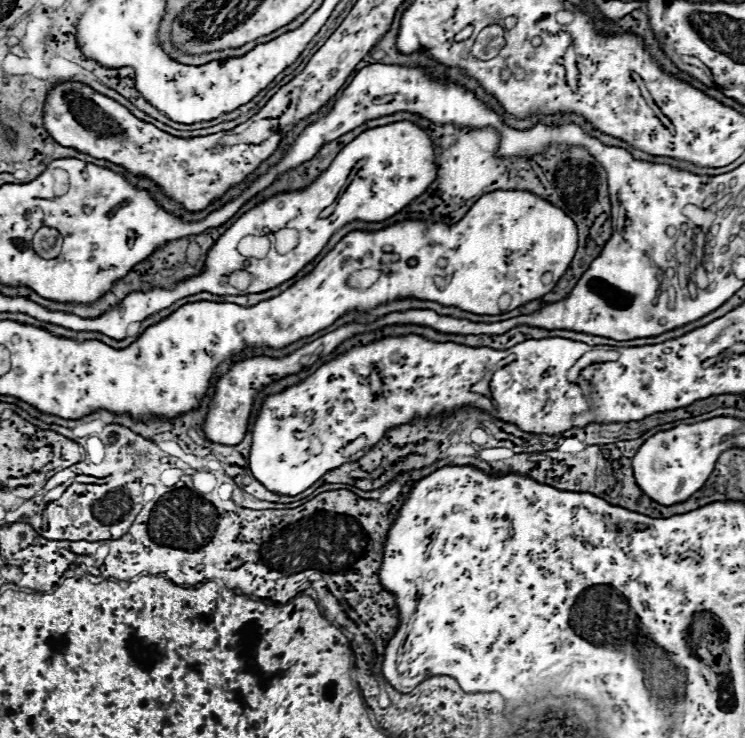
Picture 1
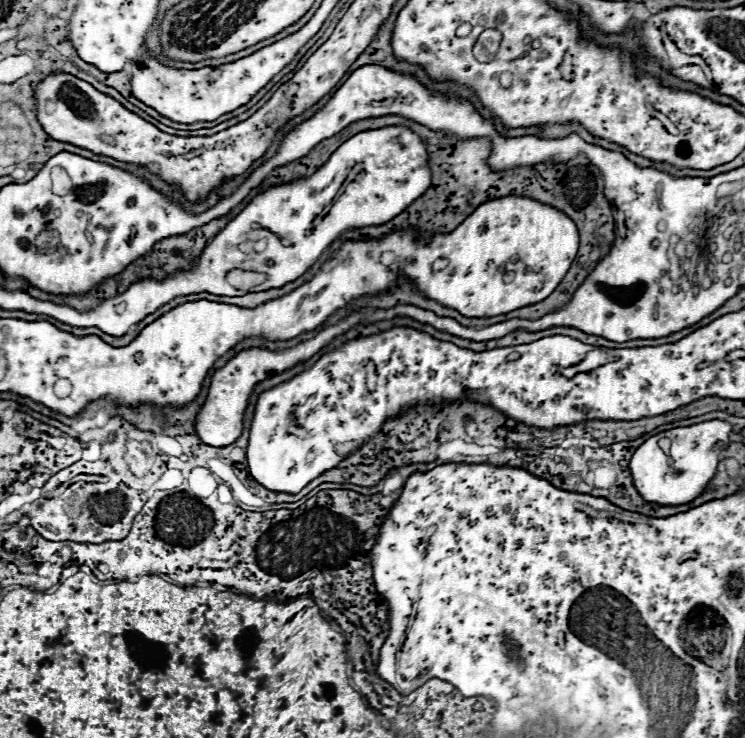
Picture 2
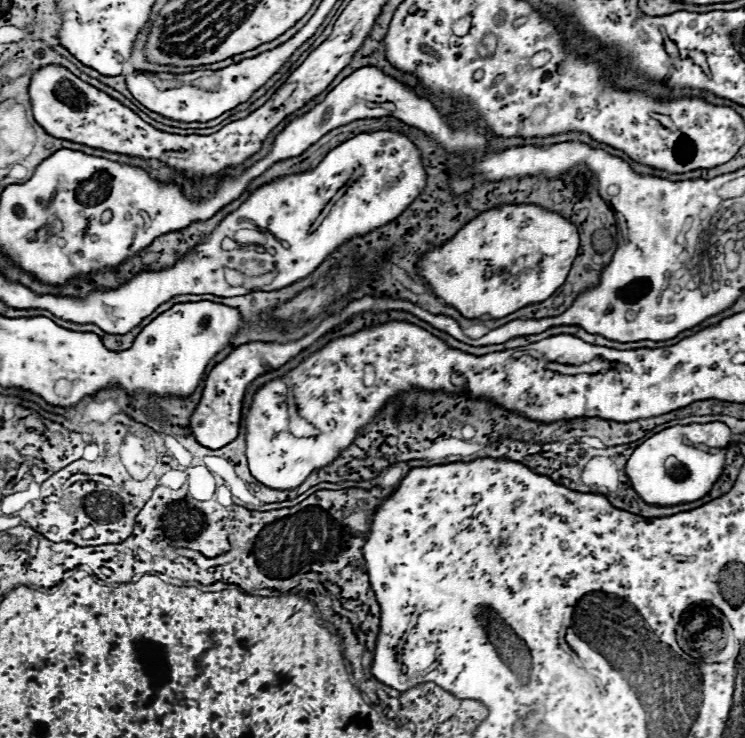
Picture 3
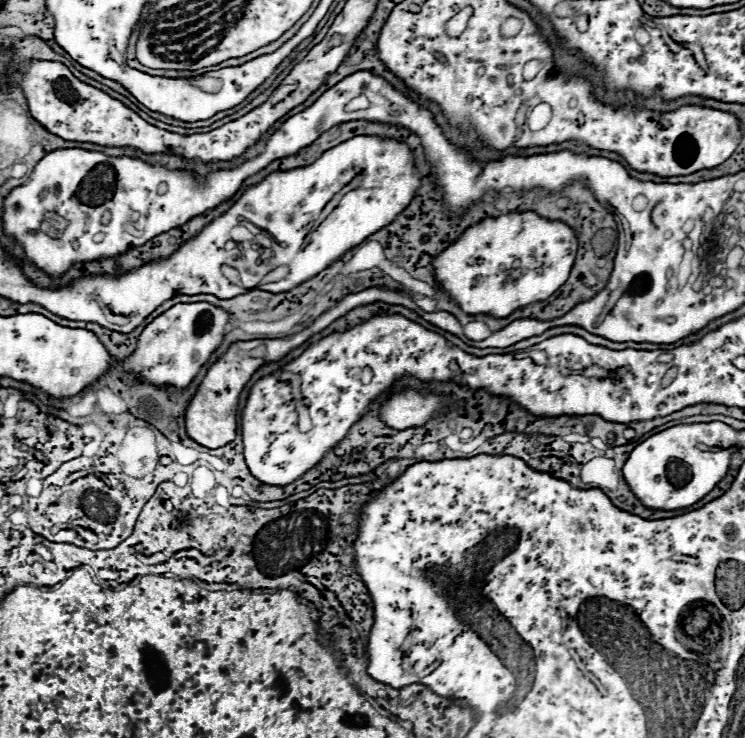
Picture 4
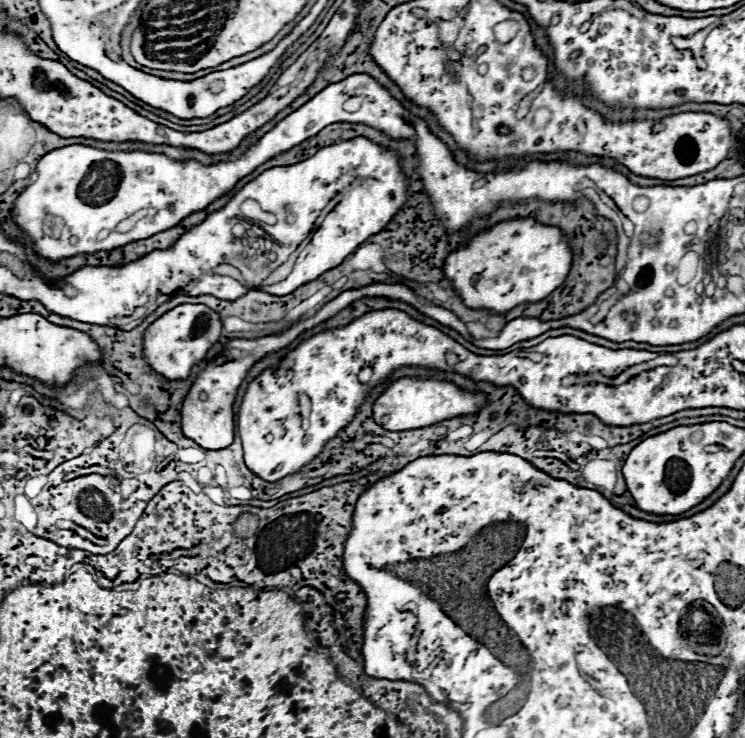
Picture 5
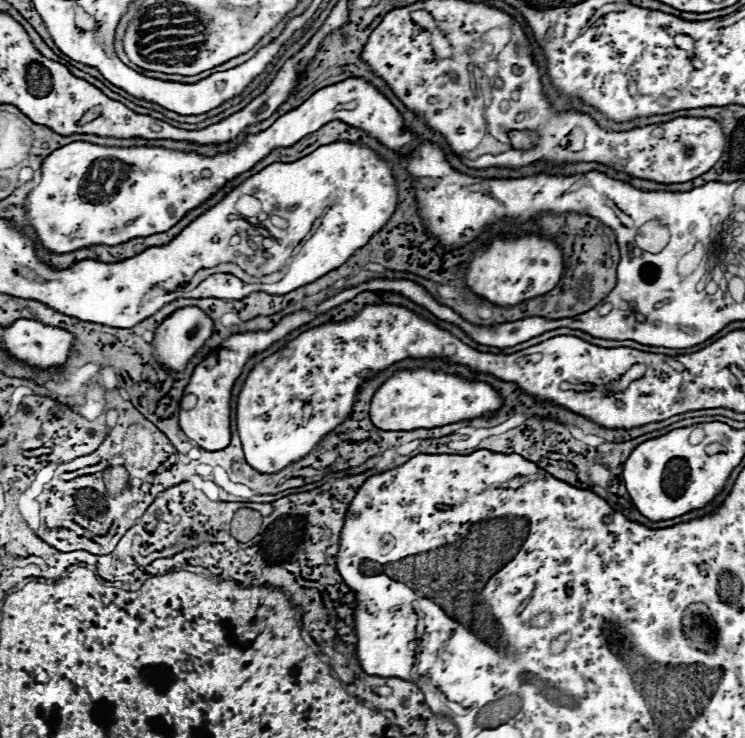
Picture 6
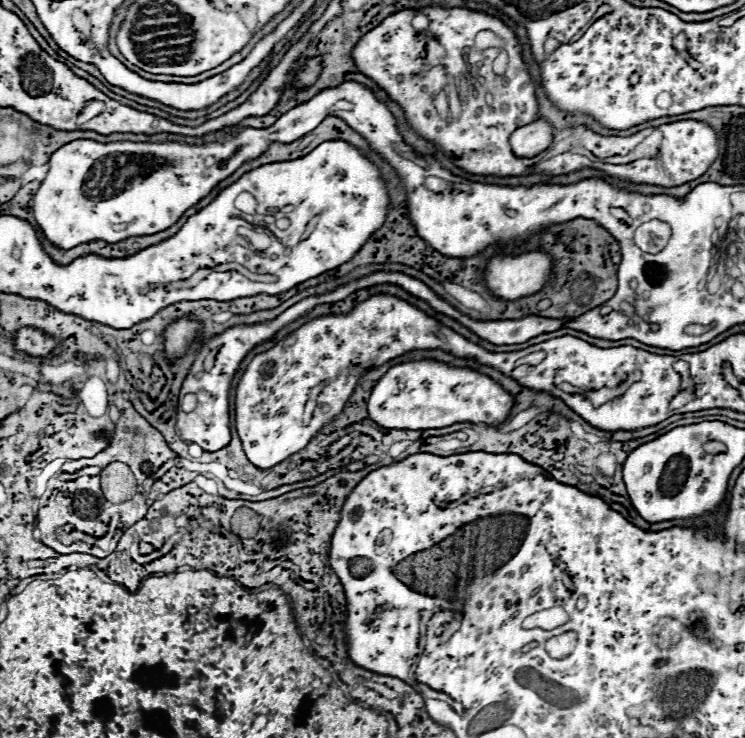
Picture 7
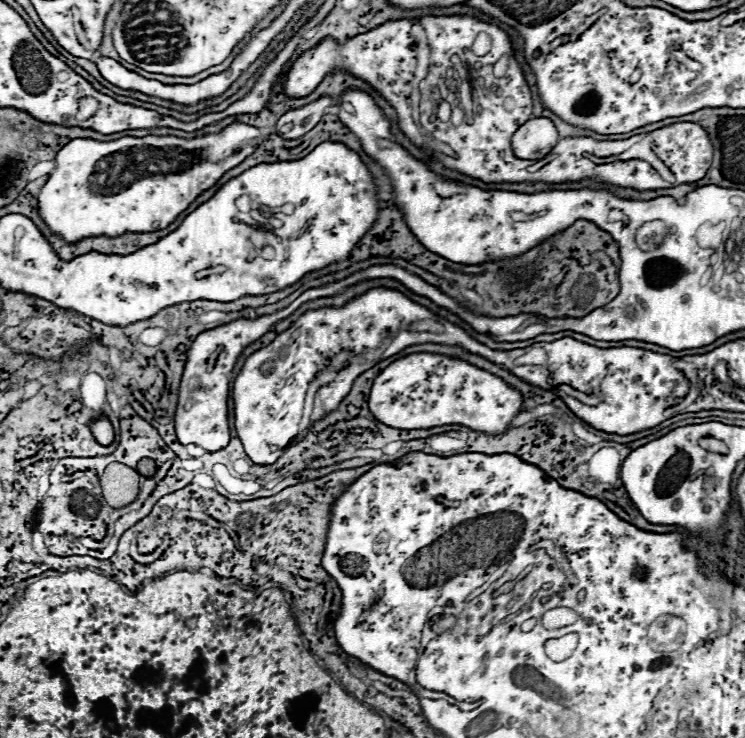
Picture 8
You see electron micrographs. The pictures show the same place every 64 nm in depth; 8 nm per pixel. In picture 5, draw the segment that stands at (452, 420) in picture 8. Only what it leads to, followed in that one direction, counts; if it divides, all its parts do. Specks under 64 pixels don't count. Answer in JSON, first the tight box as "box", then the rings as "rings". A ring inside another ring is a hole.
{"box":[374,378,486,432],"rings":[[[400,378],[392,382],[376,400],[374,404],[374,420],[392,432],[400,430],[416,430],[430,426],[434,422],[442,422],[456,416],[466,416],[478,412],[486,402],[486,396],[480,392],[462,392],[458,386],[444,382],[444,380],[414,380],[414,378]]]}

